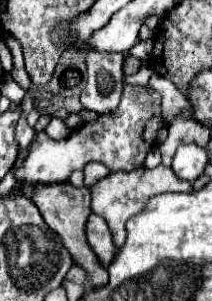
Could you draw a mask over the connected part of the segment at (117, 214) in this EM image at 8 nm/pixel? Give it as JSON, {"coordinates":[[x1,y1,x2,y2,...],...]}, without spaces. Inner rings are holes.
{"coordinates":[[157,166,153,170,147,168,137,168,131,172,113,172,107,178,99,180,95,186,91,186,91,208,97,216,103,216,113,232,113,240,117,246,123,246,123,242,127,240,127,230,125,224,129,222,129,218,133,218,135,214,143,212,143,208,147,206,149,198,157,196,157,194,165,194,165,192,191,192,193,186,189,180,177,178,175,172,171,168,165,166]]}

